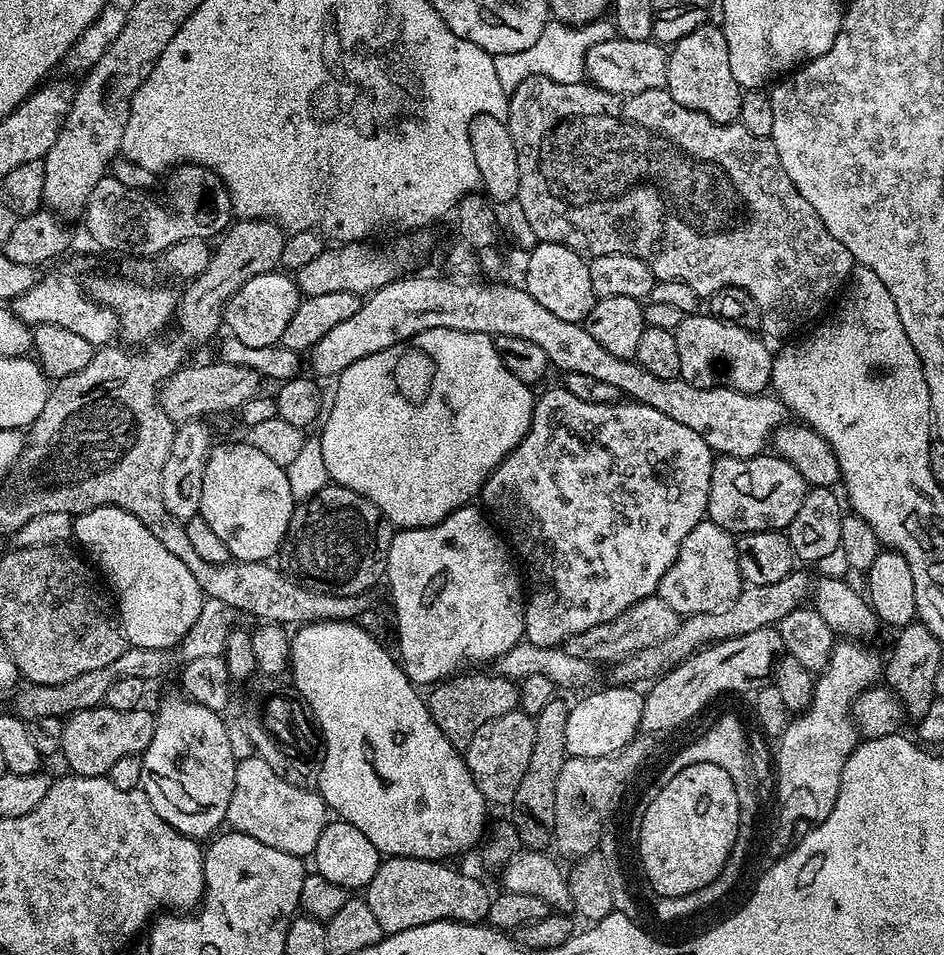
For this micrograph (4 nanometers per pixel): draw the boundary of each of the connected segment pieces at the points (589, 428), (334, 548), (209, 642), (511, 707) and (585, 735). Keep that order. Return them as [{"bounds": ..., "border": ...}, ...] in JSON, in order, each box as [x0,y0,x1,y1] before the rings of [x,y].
[{"bounds":[482,386,713,648],"border":[[[556,386],[541,396],[539,393],[532,406],[532,421],[526,438],[522,438],[520,445],[489,474],[482,493],[482,501],[484,500],[485,504],[483,507],[487,515],[506,537],[526,577],[524,640],[534,646],[555,648],[563,645],[564,641],[569,640],[574,634],[590,630],[590,626],[598,626],[602,622],[618,618],[618,614],[622,614],[642,598],[653,595],[659,589],[662,574],[666,574],[674,558],[678,558],[678,550],[682,546],[682,541],[686,539],[686,534],[690,534],[690,530],[694,530],[694,526],[698,526],[698,522],[705,519],[710,498],[713,459],[712,448],[706,446],[706,442],[698,433],[690,430],[690,426],[682,426],[682,422],[674,422],[674,418],[654,410],[654,406],[635,402],[615,404],[582,402],[582,398],[574,398],[574,394],[567,392],[563,386]]]},{"bounds":[278,482,390,596],"border":[[[330,482],[318,490],[316,496],[297,503],[278,556],[279,559],[284,559],[283,567],[287,575],[306,588],[335,596],[363,596],[379,580],[381,583],[386,572],[390,536],[389,533],[384,533],[384,528],[386,529],[386,521],[374,502],[362,498],[362,494],[354,494],[354,490],[346,490],[340,484]]]},{"bounds":[15,599,238,722],"border":[[[205,599],[202,610],[198,610],[198,618],[194,618],[194,626],[190,626],[190,630],[186,630],[186,634],[180,639],[175,651],[170,648],[133,648],[128,646],[125,647],[122,654],[118,654],[118,658],[114,658],[114,662],[110,662],[110,666],[102,666],[102,670],[90,670],[90,674],[80,674],[78,678],[70,678],[70,682],[62,682],[61,684],[28,684],[16,696],[15,715],[25,722],[34,718],[42,718],[43,716],[67,718],[78,710],[86,710],[87,708],[103,705],[106,690],[110,690],[110,685],[113,682],[118,682],[120,676],[122,678],[142,678],[146,682],[152,682],[152,680],[162,679],[172,667],[174,667],[173,669],[177,667],[176,656],[180,659],[180,662],[187,662],[194,658],[223,656],[224,648],[227,646],[227,638],[230,636],[233,628],[237,627],[238,620],[236,619],[238,619],[236,609],[226,606],[226,602]]]},{"bounds":[426,670,520,746],"border":[[[468,670],[457,674],[439,684],[427,693],[426,703],[430,710],[430,718],[438,722],[438,730],[450,738],[450,742],[457,746],[467,746],[470,738],[486,722],[494,722],[494,718],[502,718],[502,714],[517,711],[520,702],[519,687],[505,676],[489,674],[484,670]]]},{"bounds":[566,686,644,758],"border":[[[614,686],[604,688],[601,692],[592,690],[585,700],[573,703],[568,709],[566,718],[566,750],[569,756],[598,758],[612,756],[629,747],[640,732],[644,696],[636,693],[632,686]]]}]

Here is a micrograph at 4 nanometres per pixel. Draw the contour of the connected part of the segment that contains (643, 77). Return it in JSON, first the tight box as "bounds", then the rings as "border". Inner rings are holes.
{"bounds":[584,38,669,96],"border":[[[617,38],[598,42],[586,54],[584,70],[587,79],[596,87],[610,94],[633,96],[646,90],[667,89],[666,66],[669,49],[665,45],[651,40],[626,40]]]}

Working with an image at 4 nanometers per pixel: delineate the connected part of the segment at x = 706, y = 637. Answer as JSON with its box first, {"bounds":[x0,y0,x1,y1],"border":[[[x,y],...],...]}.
{"bounds":[611,570,813,684],"border":[[[794,570],[778,582],[770,582],[770,586],[758,586],[757,584],[745,586],[738,594],[734,606],[729,606],[727,610],[718,610],[715,614],[694,614],[683,617],[678,630],[674,630],[670,638],[646,650],[638,650],[633,656],[627,656],[624,660],[615,661],[611,665],[613,676],[618,679],[615,681],[624,684],[635,683],[634,680],[647,679],[646,681],[649,681],[709,645],[717,644],[721,640],[738,638],[752,630],[762,630],[763,627],[779,625],[780,620],[786,618],[786,614],[790,614],[794,609],[801,607],[807,601],[804,599],[807,596],[809,599],[813,591],[813,577],[810,578],[800,571]]]}

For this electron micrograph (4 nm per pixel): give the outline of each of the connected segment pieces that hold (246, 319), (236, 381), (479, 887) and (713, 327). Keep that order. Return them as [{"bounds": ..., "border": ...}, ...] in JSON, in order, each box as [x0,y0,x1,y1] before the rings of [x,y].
[{"bounds":[222,270,301,346],"border":[[[277,270],[258,274],[258,278],[250,278],[242,290],[233,294],[222,309],[222,324],[238,342],[246,342],[246,346],[279,345],[282,330],[286,330],[294,310],[298,310],[301,302],[300,287],[287,271]]]},{"bounds":[158,362,262,426],"border":[[[219,362],[191,364],[167,376],[158,389],[162,410],[166,410],[172,423],[177,426],[187,424],[193,418],[208,418],[204,416],[214,412],[228,412],[231,408],[232,411],[238,410],[261,391],[262,377],[250,366],[234,366]]]},{"bounds":[366,856,493,934],"border":[[[389,856],[381,859],[378,866],[378,874],[374,874],[374,878],[370,878],[370,882],[366,886],[366,899],[370,910],[374,910],[374,918],[378,918],[378,926],[382,926],[385,934],[393,932],[401,932],[402,930],[410,930],[414,926],[426,926],[430,922],[438,922],[439,920],[457,920],[460,924],[479,924],[487,921],[488,911],[492,905],[493,893],[488,892],[488,888],[476,876],[467,876],[464,872],[459,872],[456,868],[451,868],[451,863],[441,862],[438,860],[423,860],[422,858],[402,858],[401,856]]]},{"bounds":[675,315,773,393],"border":[[[685,315],[675,330],[680,363],[679,379],[699,388],[723,386],[739,392],[763,393],[772,378],[773,349],[768,349],[755,331],[722,320],[719,316],[700,315]]]}]

